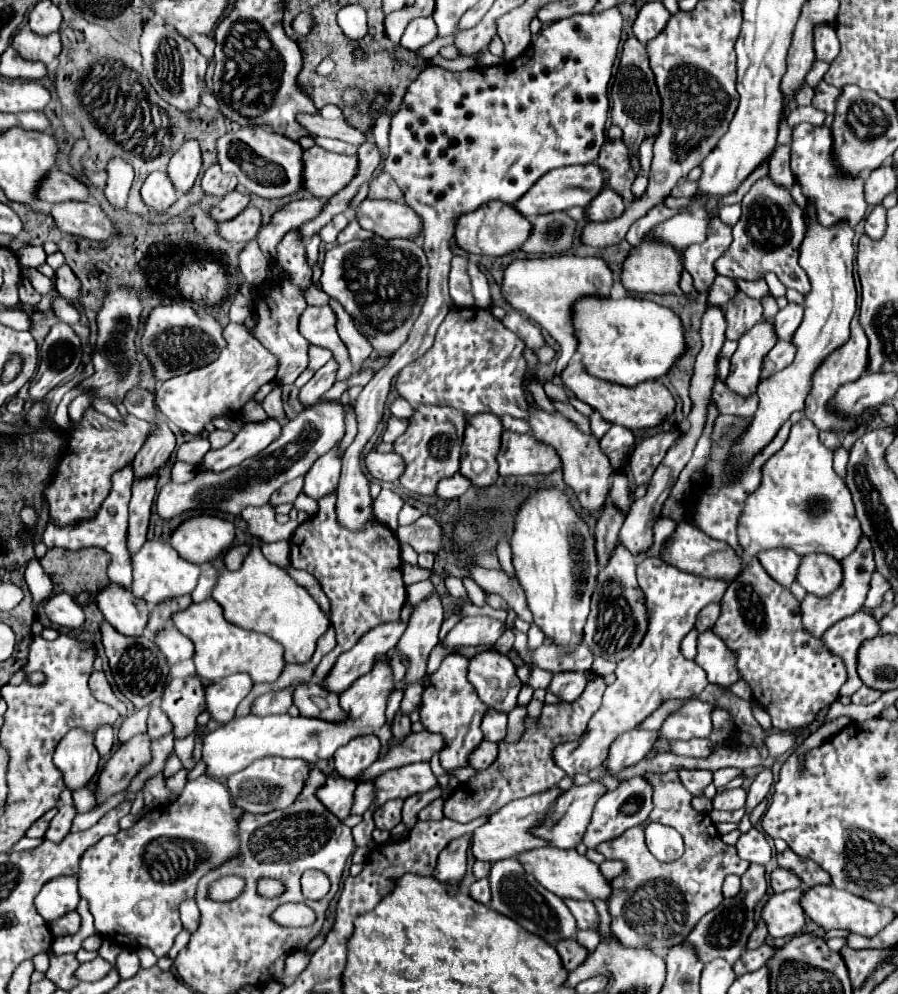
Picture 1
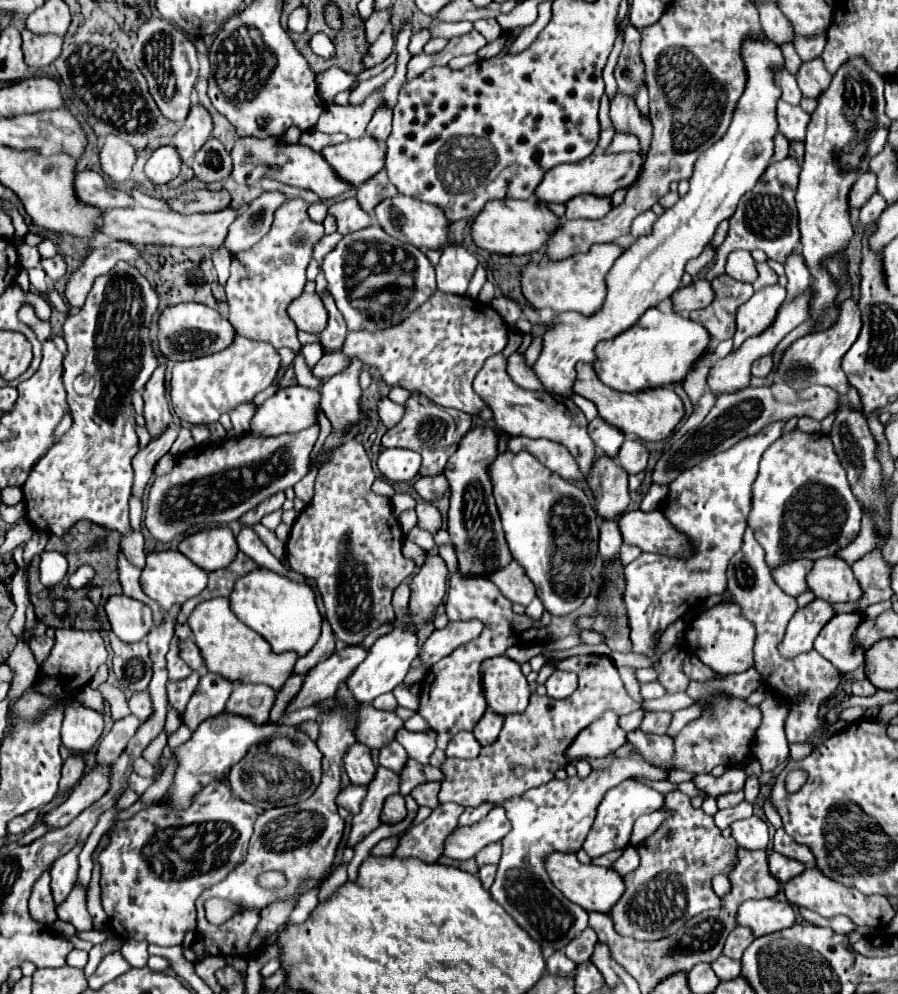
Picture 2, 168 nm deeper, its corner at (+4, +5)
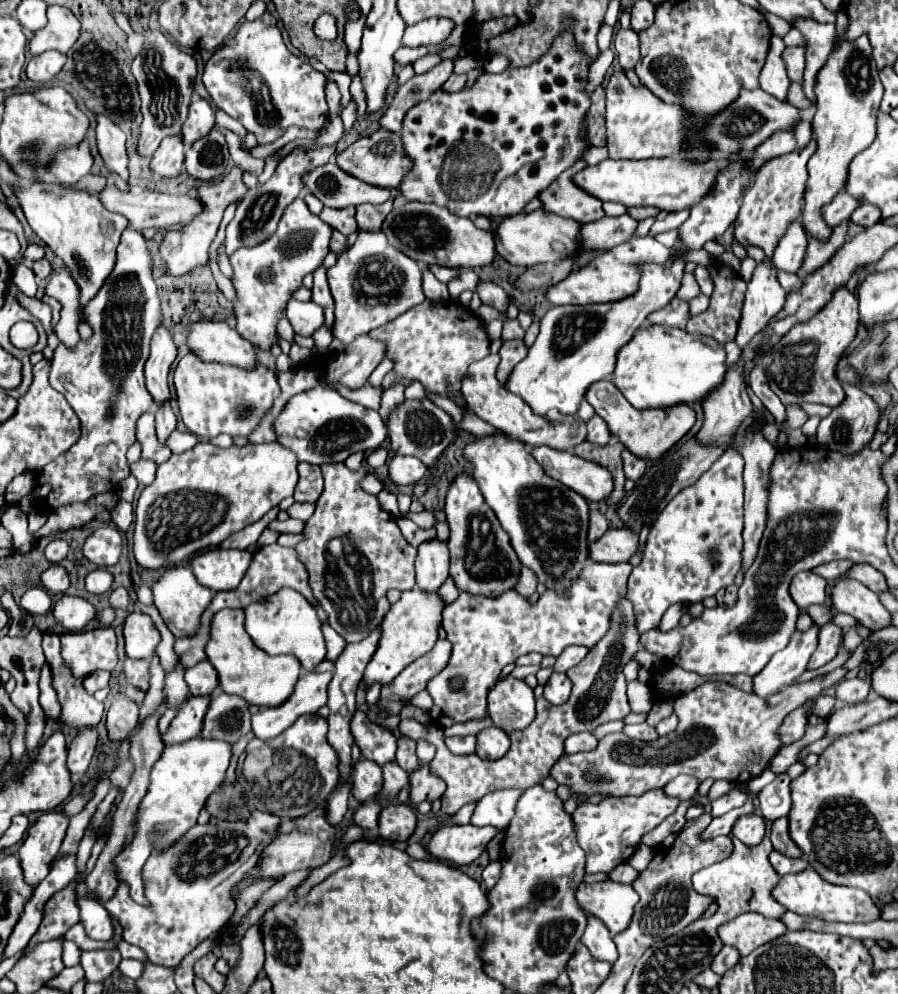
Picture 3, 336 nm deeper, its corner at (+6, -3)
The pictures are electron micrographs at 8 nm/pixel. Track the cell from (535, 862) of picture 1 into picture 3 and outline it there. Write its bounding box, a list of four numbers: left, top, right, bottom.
[577,880,639,934]

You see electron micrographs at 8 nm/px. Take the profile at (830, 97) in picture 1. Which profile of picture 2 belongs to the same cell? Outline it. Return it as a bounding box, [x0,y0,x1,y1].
[797,58,831,98]

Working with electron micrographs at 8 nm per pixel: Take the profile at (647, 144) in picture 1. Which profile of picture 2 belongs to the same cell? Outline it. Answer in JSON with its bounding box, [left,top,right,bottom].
[635,84,651,120]

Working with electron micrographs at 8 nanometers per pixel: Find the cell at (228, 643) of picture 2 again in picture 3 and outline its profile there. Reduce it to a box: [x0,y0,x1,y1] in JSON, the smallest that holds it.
[207,610,301,708]

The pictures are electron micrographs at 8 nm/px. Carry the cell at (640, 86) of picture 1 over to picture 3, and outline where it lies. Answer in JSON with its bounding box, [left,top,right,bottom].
[613,28,639,70]

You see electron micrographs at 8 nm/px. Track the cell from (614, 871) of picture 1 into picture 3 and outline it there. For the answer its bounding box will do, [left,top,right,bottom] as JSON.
[629,844,655,872]

